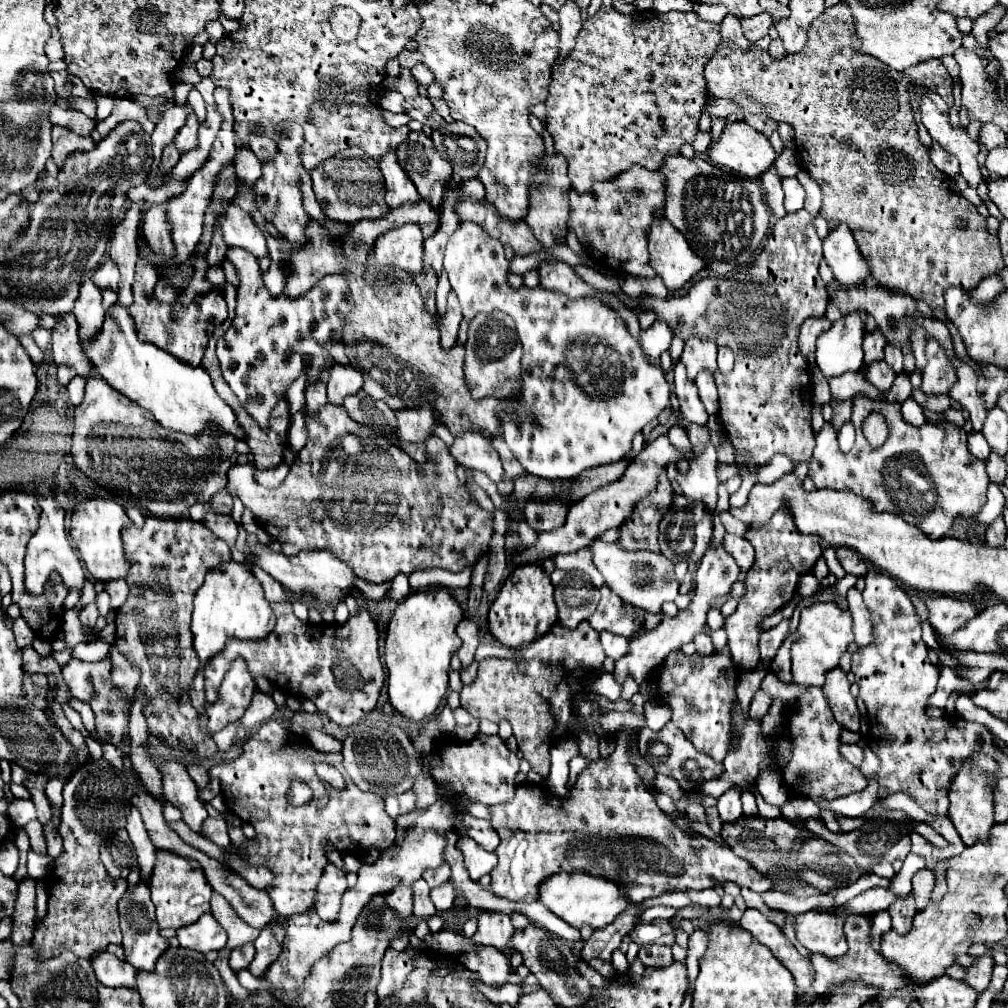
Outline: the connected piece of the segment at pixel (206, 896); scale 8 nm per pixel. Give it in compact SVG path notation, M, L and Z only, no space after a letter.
M157 851L157 861L153 875L149 879L151 889L151 901L157 909L157 923L161 929L165 927L185 927L189 923L195 923L203 913L209 913L209 899L211 899L211 885L205 879L205 873L201 865L193 859L179 857L169 851Z

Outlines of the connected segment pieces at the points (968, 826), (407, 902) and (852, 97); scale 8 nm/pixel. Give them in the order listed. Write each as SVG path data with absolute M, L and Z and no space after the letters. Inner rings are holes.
M993 759L989 761L979 761L977 765L965 765L959 775L951 779L949 787L949 817L965 845L975 845L975 843L987 843L989 839L989 829L995 825L993 819L993 789L995 789L995 779L993 773L997 769L997 763Z
M399 883L387 895L387 905L395 907L395 911L403 911L403 915L411 915L411 911L413 911L413 887Z
M843 1L825 9L811 25L805 53L785 55L777 61L769 51L757 45L743 51L731 39L721 39L717 51L705 65L707 89L711 95L727 97L745 91L755 99L747 101L751 111L769 105L771 119L785 121L795 129L795 151L799 163L823 191L819 213L829 223L847 223L873 279L887 289L899 289L935 309L943 307L943 293L947 287L971 291L983 277L999 273L1005 265L999 251L999 239L987 233L985 217L981 217L973 205L971 209L965 209L967 201L953 191L951 179L931 163L927 147L919 141L917 123L907 99L907 87L911 83L907 75L913 83L935 89L949 105L953 104L953 80L939 59L927 59L907 71L891 71L891 67L879 63L879 59L859 53L855 19ZM959 221L965 225L959 227Z

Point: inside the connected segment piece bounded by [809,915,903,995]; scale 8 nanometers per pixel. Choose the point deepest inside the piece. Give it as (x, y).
(861, 961)

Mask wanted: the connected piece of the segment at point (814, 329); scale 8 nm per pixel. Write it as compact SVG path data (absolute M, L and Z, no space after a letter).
M811 317L801 325L799 333L799 349L809 365L815 363L815 339L831 327L831 321L827 317Z

